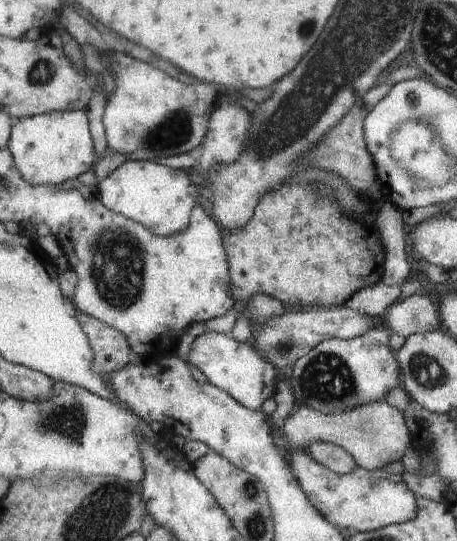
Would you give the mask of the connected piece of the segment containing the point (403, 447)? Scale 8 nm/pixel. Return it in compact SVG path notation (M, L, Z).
M385 400L375 401L339 414L324 415L308 406L295 406L281 423L279 432L293 444L307 445L310 442L333 443L344 448L366 471L376 471L389 463L401 461L411 444L408 428L401 411L390 406Z

